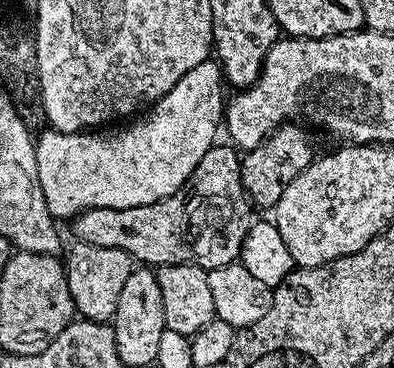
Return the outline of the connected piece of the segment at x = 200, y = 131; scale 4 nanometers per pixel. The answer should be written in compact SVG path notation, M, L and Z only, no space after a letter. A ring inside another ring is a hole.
M208 57L201 61L201 65L189 69L189 73L185 73L185 77L181 77L181 81L177 81L177 85L173 85L165 97L150 104L138 118L131 121L136 123L131 123L120 131L88 129L84 132L65 133L54 129L44 130L35 139L35 156L41 193L45 193L45 205L49 205L49 213L56 220L70 220L79 212L94 207L136 207L172 195L191 176L193 169L197 169L201 157L205 157L205 153L216 146L215 134L221 131L224 122L223 87L225 88L223 72L218 62Z

